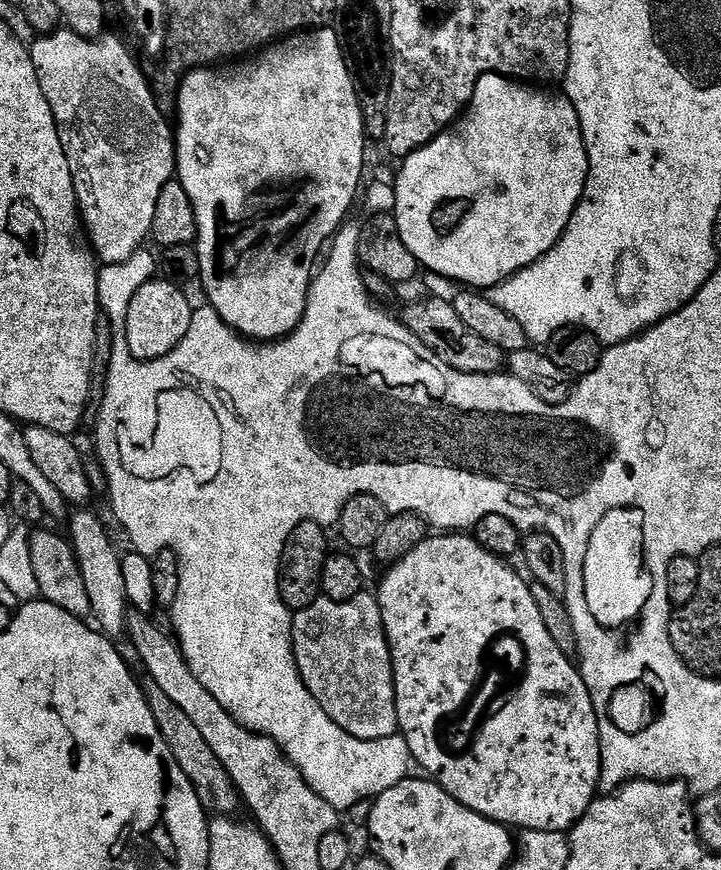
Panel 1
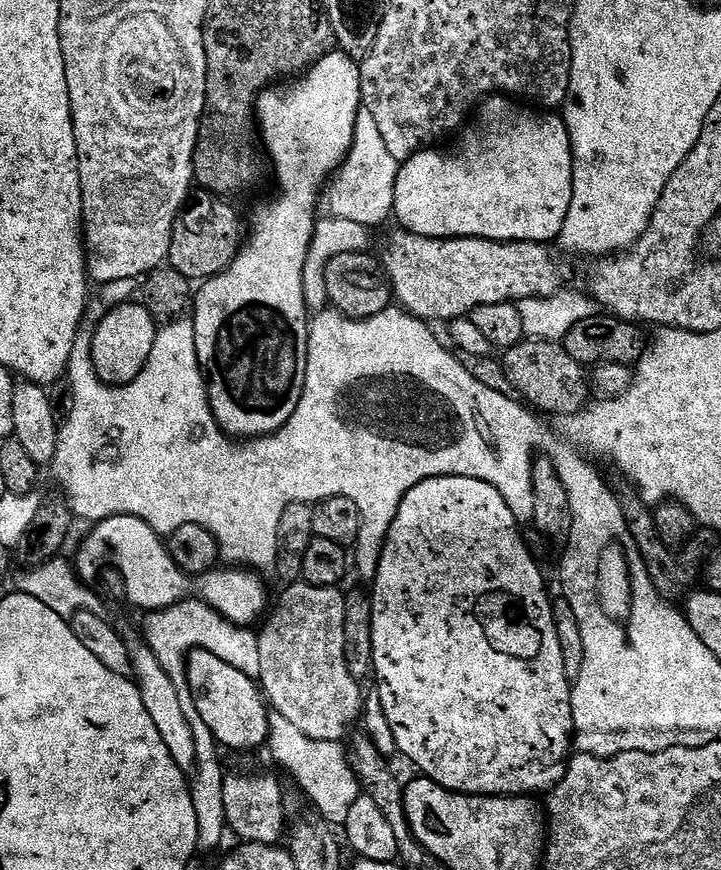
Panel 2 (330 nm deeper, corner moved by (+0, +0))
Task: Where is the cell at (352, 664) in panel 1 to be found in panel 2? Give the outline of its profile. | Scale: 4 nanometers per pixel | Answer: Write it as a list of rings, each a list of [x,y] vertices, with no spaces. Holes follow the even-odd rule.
[[[292,582],[280,596],[280,601],[263,621],[264,629],[258,632],[258,684],[272,712],[282,714],[302,734],[315,740],[343,741],[349,735],[348,727],[360,716],[364,704],[362,686],[346,666],[346,602],[339,587],[323,588],[303,582]]]

